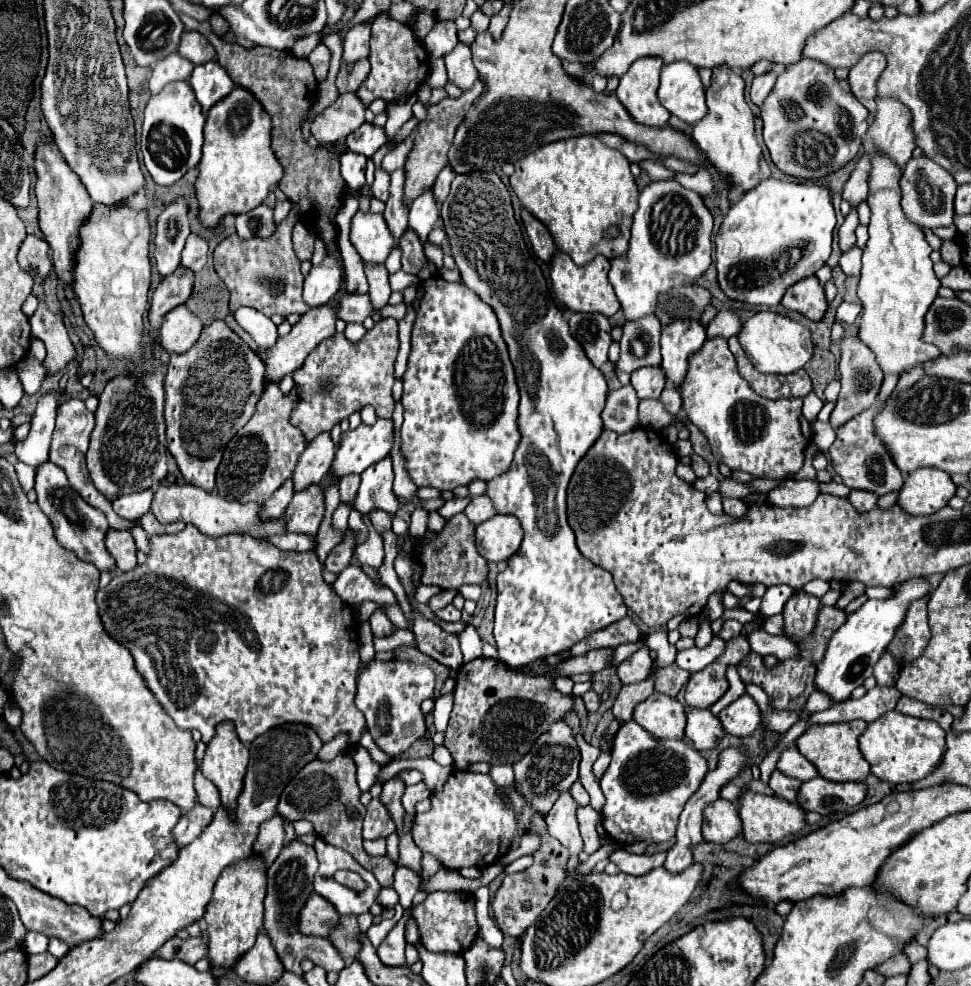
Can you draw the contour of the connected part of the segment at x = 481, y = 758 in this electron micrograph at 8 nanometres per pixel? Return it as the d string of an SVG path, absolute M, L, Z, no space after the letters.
M599 648L559 664L549 664L545 658L535 660L533 668L547 668L543 674L527 674L521 668L507 666L493 658L475 658L463 664L457 670L455 704L445 732L445 746L455 760L453 768L469 770L475 762L489 762L491 766L519 762L525 754L529 754L533 742L551 728L551 724L563 720L573 710L573 698L561 694L555 688L555 680L569 674L591 672L589 668L595 668L593 662L607 662L613 654L615 652L611 648Z

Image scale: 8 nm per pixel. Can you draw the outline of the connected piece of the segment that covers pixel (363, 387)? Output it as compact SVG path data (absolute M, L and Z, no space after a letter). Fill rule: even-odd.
M383 318L373 330L369 330L359 342L351 342L345 334L335 332L323 340L305 360L305 364L293 372L295 386L299 390L299 406L291 414L291 422L303 430L307 440L313 440L319 432L331 430L343 418L359 412L365 404L375 406L379 418L391 418L393 414L393 382L395 382L395 358L399 352L397 320Z

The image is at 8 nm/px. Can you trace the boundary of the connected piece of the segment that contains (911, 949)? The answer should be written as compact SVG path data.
M909 942L909 944L903 948L903 952L909 956L911 964L917 964L919 960L927 960L927 948L921 946L921 944L917 944L917 942Z

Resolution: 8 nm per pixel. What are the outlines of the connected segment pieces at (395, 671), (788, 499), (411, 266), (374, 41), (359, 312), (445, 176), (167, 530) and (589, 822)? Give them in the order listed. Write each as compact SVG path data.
M371 662L357 678L357 708L365 714L367 730L375 744L391 758L401 756L421 734L427 734L421 702L433 696L435 674L431 668L413 662Z
M787 480L781 482L777 488L773 488L767 498L769 504L773 506L811 506L815 502L815 498L819 496L819 486L813 480Z
M407 228L399 238L399 246L403 250L403 270L409 274L417 274L419 268L427 264L427 256L417 232L413 228Z
M387 12L373 18L369 62L371 62L371 72L357 90L365 106L369 106L377 98L383 98L389 102L399 96L411 96L419 90L419 86L427 80L427 74L429 74L429 56L423 42L415 38L413 30L407 24L397 22Z
M347 294L341 298L339 318L343 318L345 322L363 324L363 320L371 318L373 314L375 314L375 308L369 300L369 294Z
M445 166L445 168L439 172L439 176L437 176L435 184L433 184L433 192L435 192L435 198L437 198L439 204L447 198L447 194L449 194L449 184L451 184L453 178L455 178L455 170L453 170L451 166Z
M147 512L141 520L141 526L145 528L147 536L153 536L153 534L175 534L175 532L181 532L185 528L185 522L175 522L175 524L161 524L153 512Z
M581 806L581 808L577 808L577 820L579 820L579 830L581 830L581 836L585 842L585 852L593 854L599 848L597 824L601 820L601 814L591 806Z

